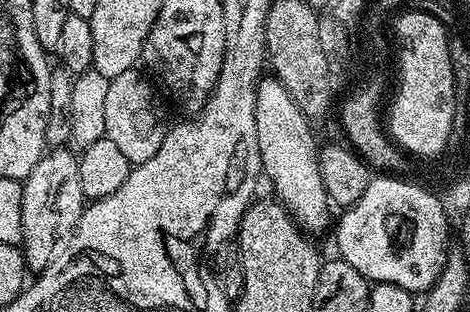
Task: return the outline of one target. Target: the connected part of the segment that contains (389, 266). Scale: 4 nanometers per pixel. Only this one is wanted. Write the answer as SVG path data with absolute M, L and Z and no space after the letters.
M402 176L371 177L368 188L360 200L345 207L342 214L337 215L334 230L334 242L338 245L337 257L344 259L360 276L364 276L371 284L383 282L396 284L412 295L422 296L436 284L441 269L445 266L448 245L451 241L446 237L446 226L442 226L442 210L438 210L434 191L425 185L417 186L414 182L405 182Z

